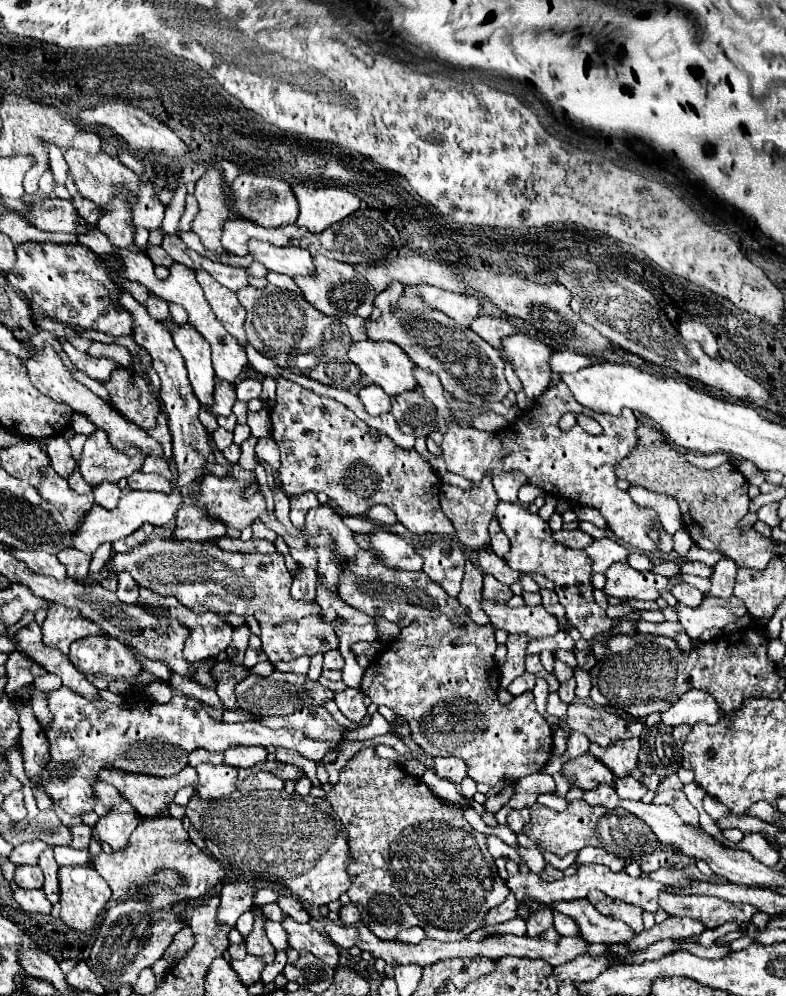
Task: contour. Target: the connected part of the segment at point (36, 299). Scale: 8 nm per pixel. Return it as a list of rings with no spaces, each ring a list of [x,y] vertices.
[[[24,242],[16,246],[16,264],[6,274],[10,286],[20,290],[20,294],[42,314],[72,328],[100,330],[110,336],[130,336],[132,334],[132,314],[118,306],[120,284],[108,276],[108,272],[118,272],[110,258],[104,258],[84,244],[52,244],[52,242]]]

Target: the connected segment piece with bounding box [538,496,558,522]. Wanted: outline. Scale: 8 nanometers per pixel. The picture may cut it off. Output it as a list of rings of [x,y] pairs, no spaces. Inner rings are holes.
[[[544,496],[544,506],[540,508],[538,516],[540,516],[542,520],[546,520],[546,522],[548,522],[548,520],[550,520],[550,516],[556,512],[556,504],[558,504],[558,500],[554,500],[552,496],[548,496],[548,498]]]

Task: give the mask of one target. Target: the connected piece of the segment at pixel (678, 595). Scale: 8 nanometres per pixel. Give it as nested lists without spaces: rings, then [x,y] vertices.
[[[674,582],[670,592],[674,594],[674,598],[678,602],[682,602],[682,604],[686,604],[690,608],[696,608],[702,602],[702,598],[704,598],[704,594],[698,588],[694,588],[694,586],[686,584],[686,582]]]

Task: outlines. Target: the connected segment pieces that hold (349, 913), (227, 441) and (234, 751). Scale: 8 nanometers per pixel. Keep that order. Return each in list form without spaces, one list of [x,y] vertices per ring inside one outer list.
[[[350,902],[350,904],[346,904],[346,906],[342,906],[340,908],[340,920],[346,924],[346,926],[352,926],[352,924],[356,924],[358,920],[360,920],[360,912],[358,912],[358,908]]]
[[[218,428],[218,430],[212,434],[212,438],[214,438],[214,442],[216,442],[216,448],[218,448],[218,450],[224,450],[224,448],[228,448],[228,446],[232,444],[234,434],[228,430],[224,430],[224,428]]]
[[[238,746],[224,750],[224,762],[234,768],[250,768],[256,762],[266,760],[266,748],[262,746]]]

